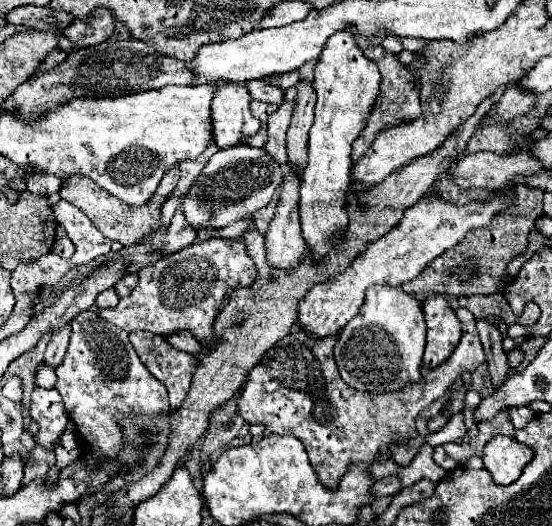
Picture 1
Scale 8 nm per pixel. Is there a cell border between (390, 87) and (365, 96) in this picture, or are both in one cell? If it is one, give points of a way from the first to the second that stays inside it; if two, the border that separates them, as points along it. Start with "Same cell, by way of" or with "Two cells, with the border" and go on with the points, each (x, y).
Two cells, with the border (354, 163), (352, 161), (352, 147), (366, 126), (373, 104), (377, 99), (381, 81), (377, 63), (374, 63), (373, 60), (370, 61), (364, 52)

